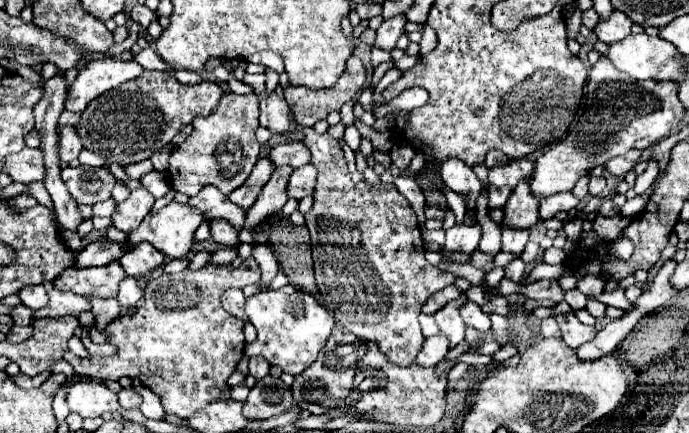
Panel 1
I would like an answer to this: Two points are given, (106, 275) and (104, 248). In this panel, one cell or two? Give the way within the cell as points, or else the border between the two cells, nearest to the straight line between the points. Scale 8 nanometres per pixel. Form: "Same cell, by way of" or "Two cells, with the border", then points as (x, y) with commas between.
Two cells, with the border (75, 267), (101, 267), (110, 264), (112, 261), (119, 261)

